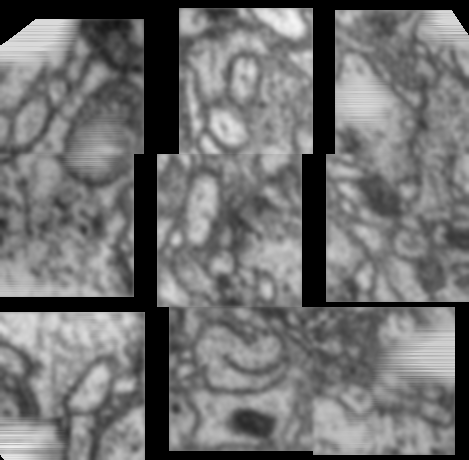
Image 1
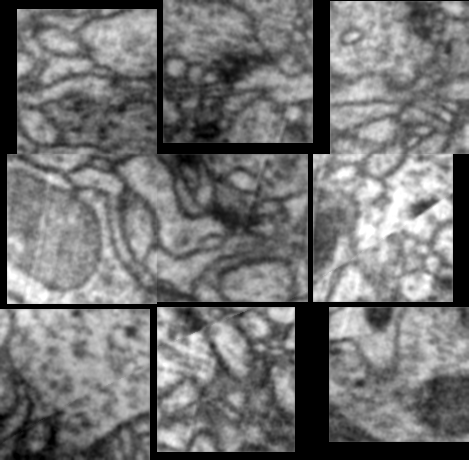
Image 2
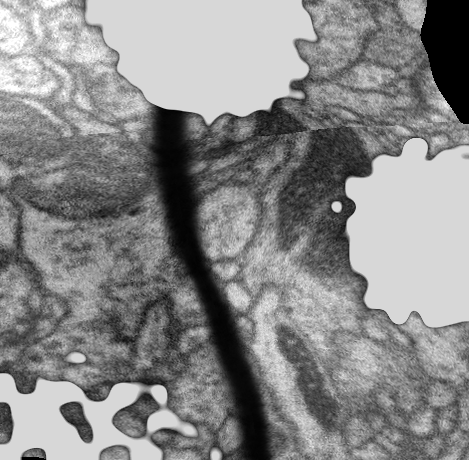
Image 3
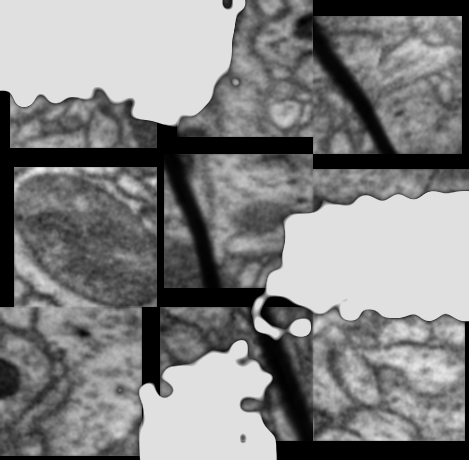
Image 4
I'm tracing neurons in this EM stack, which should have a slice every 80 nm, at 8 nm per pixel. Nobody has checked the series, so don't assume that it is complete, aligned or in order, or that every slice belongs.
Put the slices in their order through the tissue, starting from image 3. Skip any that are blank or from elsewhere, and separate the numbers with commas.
3, 4, 2, 1

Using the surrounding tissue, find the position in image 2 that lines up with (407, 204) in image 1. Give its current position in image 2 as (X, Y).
(258, 41)

